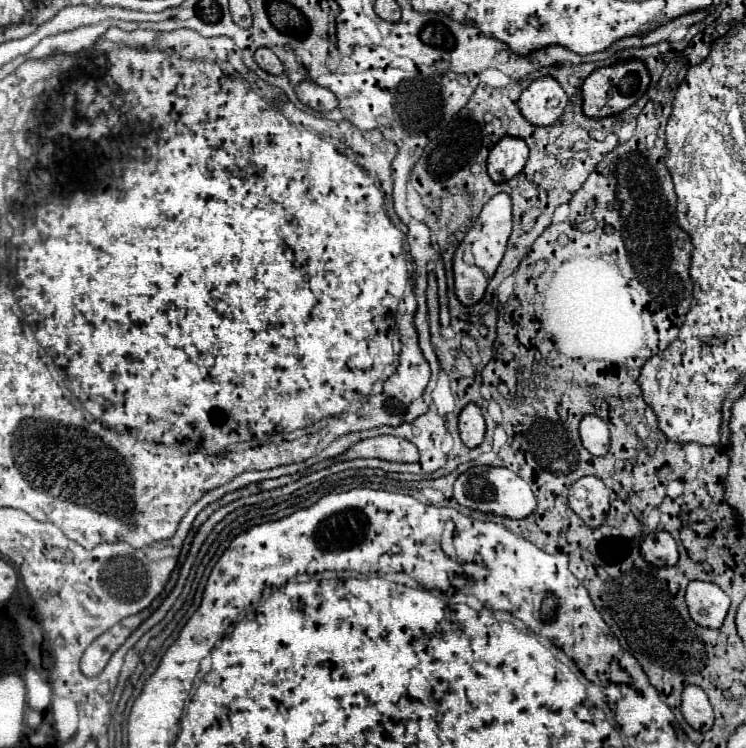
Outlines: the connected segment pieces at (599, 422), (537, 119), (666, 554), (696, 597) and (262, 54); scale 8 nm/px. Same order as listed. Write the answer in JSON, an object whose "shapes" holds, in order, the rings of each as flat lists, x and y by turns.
{"shapes":[[[586,414,580,422,580,440,594,456,604,456,610,446,608,424,598,414]],[[552,76,534,80,518,100,518,106,528,122,534,126,554,124,568,104,568,96]],[[652,532,642,542,642,556,654,566,674,566,678,562,676,540,668,532]],[[694,580,686,588,686,604,696,624,720,628,730,608,730,598,716,584]],[[258,48,258,50,254,52,254,60,256,60,256,64,258,64,262,70,266,70,266,72,270,72,270,74,282,74,282,72,284,72,284,66,282,66,280,58,278,58,270,48]]]}

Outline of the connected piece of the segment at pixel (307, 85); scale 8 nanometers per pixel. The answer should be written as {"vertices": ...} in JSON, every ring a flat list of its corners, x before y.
{"vertices":[[302,80,296,86,296,96,300,102,304,102,306,106,310,106,312,110,318,110,318,112,328,112,338,106,336,96,328,88,322,88,312,80]]}

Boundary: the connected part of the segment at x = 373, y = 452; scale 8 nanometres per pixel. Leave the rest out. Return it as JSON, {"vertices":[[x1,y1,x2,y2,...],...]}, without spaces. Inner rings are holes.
{"vertices":[[376,436,368,440,356,442,348,452,344,452,344,460,352,458,382,458,390,462,416,462,418,460,418,448,396,436]]}

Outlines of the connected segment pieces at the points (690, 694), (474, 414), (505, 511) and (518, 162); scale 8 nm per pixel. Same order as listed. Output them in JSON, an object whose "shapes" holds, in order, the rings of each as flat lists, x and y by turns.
{"shapes":[[[688,686,682,692,682,716,684,720,700,732,706,732,714,724,714,712,708,702,706,692,700,686]],[[466,404,458,416,458,428,460,428,460,438,468,448,480,446,486,432,482,410,476,404]],[[494,466,468,468,454,482,454,498,460,506,466,506,478,512,494,512,508,518,524,518,536,510,536,498,532,488,508,468,494,468]],[[516,136,500,138,488,156,488,174,494,182,506,182,520,174,528,160,528,146]]]}

